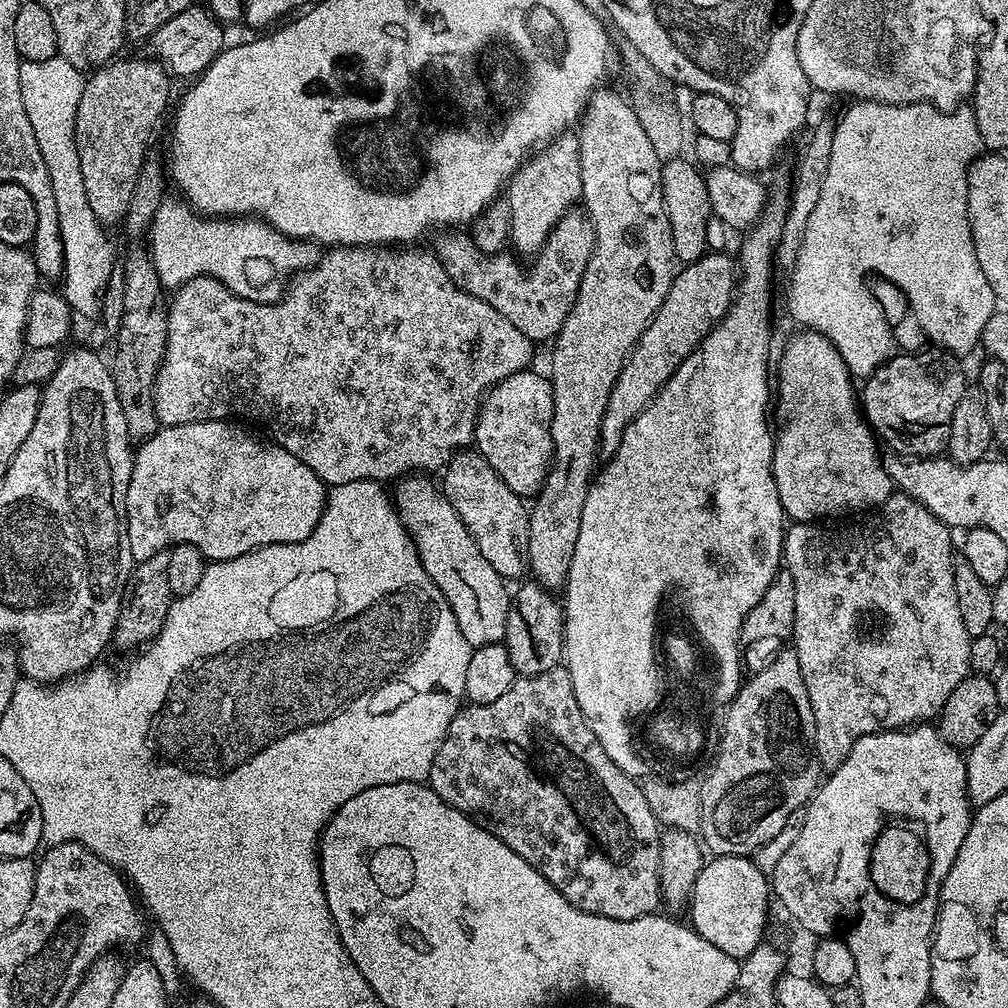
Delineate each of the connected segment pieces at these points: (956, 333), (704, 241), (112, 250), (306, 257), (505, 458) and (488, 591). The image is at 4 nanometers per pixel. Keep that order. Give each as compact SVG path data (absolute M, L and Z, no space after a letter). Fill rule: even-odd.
M862 100L859 102L852 102L848 109L844 112L844 117L841 120L835 121L836 129L834 130L834 140L830 146L830 166L826 169L826 182L822 182L822 195L818 197L818 206L814 206L814 211L810 214L810 220L806 222L806 232L802 238L802 246L798 250L798 258L796 259L796 267L791 269L790 276L792 276L792 301L789 302L788 308L792 311L794 319L800 323L805 329L813 332L820 332L826 338L830 338L830 342L838 350L838 354L842 354L842 358L846 362L848 371L852 373L856 378L867 378L871 376L872 371L875 368L881 368L884 363L890 359L893 355L894 349L892 349L892 332L888 329L888 320L884 317L884 308L876 301L876 296L870 289L864 285L864 276L868 276L871 272L877 272L880 276L888 276L888 280L892 284L896 284L896 288L900 292L904 292L904 296L908 299L908 304L912 307L912 312L916 315L916 320L920 323L920 328L929 336L931 343L935 347L943 348L946 352L954 352L957 354L965 354L972 347L977 347L978 341L984 335L984 327L986 322L990 322L993 312L997 311L998 301L994 290L990 286L990 282L986 282L986 274L982 274L982 266L978 266L978 254L974 250L974 238L972 237L972 227L970 226L970 218L968 217L968 171L970 166L976 161L976 157L981 155L984 148L984 139L982 134L978 130L978 122L976 121L976 115L972 113L971 107L961 106L954 109L953 112L943 112L942 110L934 107L932 104L879 104L877 100Z
M685 158L663 161L660 169L662 198L666 206L666 218L670 218L670 234L676 260L681 265L692 264L700 260L709 251L708 220L713 219L710 198L706 194L704 172L695 168Z
M60 55L46 58L46 62L26 60L20 65L22 106L26 106L26 118L30 118L30 126L34 126L34 138L38 138L38 147L46 160L58 204L58 226L61 227L64 247L62 295L77 317L85 316L92 320L101 315L104 292L117 267L118 256L116 260L116 248L112 245L111 238L100 232L104 230L86 198L82 166L78 162L76 115L85 79L85 73L81 69L75 68Z
M165 202L156 211L152 226L146 233L147 251L158 270L158 278L165 289L175 290L190 282L195 276L213 276L221 280L234 294L250 302L272 304L284 295L291 279L305 268L315 268L322 255L321 245L315 242L293 240L284 236L259 218L209 218L196 211L191 204Z
M533 370L515 372L499 380L480 406L474 437L475 451L494 466L494 470L521 498L535 497L552 464L552 382Z
M409 474L395 488L394 507L416 543L424 569L450 602L458 630L462 630L462 638L466 638L473 648L501 643L506 634L510 603L510 588L508 592L504 585L507 584L505 577L500 576L490 562L486 562L482 550L478 550L478 542L474 542L470 530L466 530L462 518L458 518L454 506L450 506L437 481L435 484L424 474Z

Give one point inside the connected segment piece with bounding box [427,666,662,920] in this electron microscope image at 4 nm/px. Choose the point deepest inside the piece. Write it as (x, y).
(528, 767)

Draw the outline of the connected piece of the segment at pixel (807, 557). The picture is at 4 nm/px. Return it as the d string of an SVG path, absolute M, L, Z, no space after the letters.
M893 494L886 498L865 520L856 520L853 524L840 524L837 528L823 528L820 522L792 522L784 533L782 564L794 578L794 626L791 643L798 654L798 666L802 666L802 682L806 682L806 694L810 698L810 710L814 714L816 729L816 761L825 773L832 772L850 754L854 742L875 732L904 730L921 722L939 717L946 698L954 694L954 686L970 674L970 642L966 626L962 622L962 613L958 611L958 593L954 591L954 570L952 562L952 536L947 524L939 520L930 510L914 499L913 496Z

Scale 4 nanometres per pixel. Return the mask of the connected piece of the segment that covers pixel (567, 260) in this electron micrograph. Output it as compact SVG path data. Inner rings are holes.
M570 210L556 223L554 230L550 230L546 242L540 247L539 252L535 253L534 259L531 261L533 264L529 266L527 272L519 264L521 261L515 255L512 255L513 257L507 256L507 251L503 250L488 255L480 252L467 231L444 230L437 236L440 237L436 240L434 255L442 262L446 274L450 274L453 282L466 294L494 306L494 310L498 310L498 314L510 318L510 322L514 322L514 326L518 326L518 330L522 330L522 334L526 334L534 342L540 342L540 340L551 341L560 332L564 319L568 317L576 301L576 295L582 282L582 274L590 262L594 242L596 241L594 238L594 226L587 212Z

